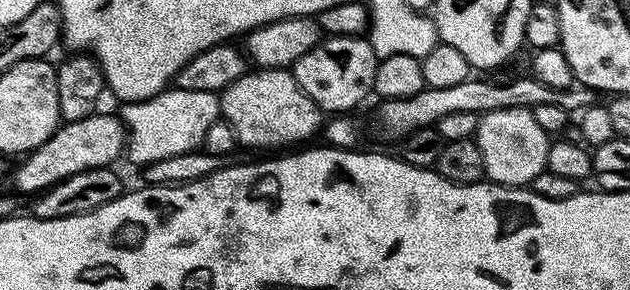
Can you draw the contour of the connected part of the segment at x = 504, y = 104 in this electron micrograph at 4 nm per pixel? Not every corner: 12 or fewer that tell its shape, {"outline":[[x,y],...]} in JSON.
{"outline":[[532,76],[429,88],[382,100],[374,134],[397,143],[448,112],[533,111],[540,104],[581,112],[597,93],[548,88]]}

